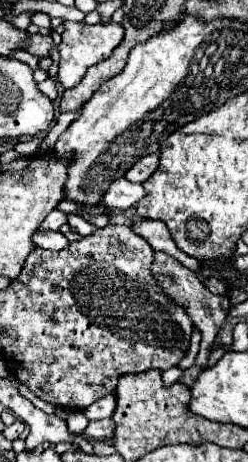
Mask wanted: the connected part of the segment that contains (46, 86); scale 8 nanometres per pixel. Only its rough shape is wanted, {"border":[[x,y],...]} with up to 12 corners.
{"border":[[51,77],[37,85],[45,97],[55,101],[59,97],[57,81]]}

